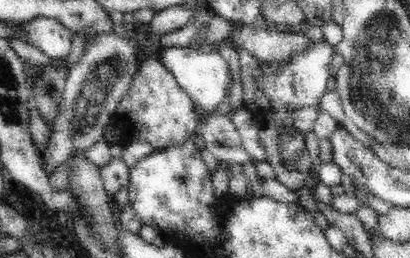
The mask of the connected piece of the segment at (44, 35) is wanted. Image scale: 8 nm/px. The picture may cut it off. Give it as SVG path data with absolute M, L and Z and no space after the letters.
M35 18L24 23L31 44L52 59L64 59L71 50L75 36L65 25L53 18Z

